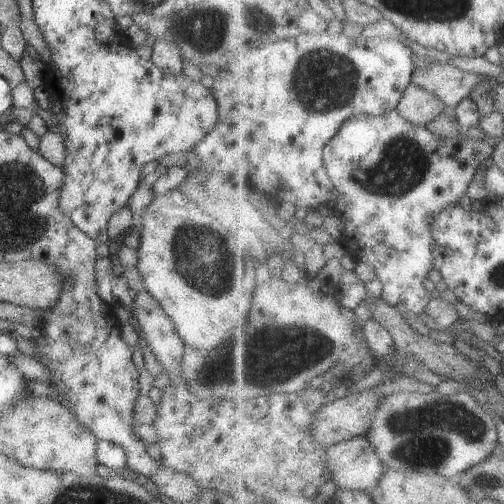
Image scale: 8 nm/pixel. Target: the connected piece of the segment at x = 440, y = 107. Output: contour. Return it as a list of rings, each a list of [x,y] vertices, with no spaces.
[[[412,83],[398,109],[404,118],[414,124],[429,125],[448,112],[446,106],[448,104],[440,96]]]

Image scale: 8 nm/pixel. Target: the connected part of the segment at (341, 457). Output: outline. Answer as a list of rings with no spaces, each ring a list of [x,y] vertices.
[[[366,435],[329,446],[327,461],[338,490],[370,492],[380,486],[386,472],[391,470]]]

